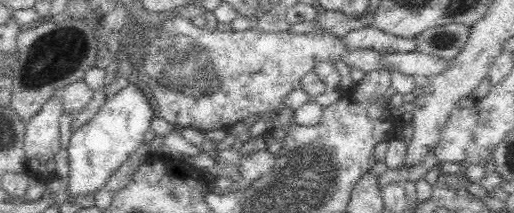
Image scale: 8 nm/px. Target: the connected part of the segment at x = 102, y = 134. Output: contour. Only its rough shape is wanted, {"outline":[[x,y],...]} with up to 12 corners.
{"outline":[[133,82],[67,147],[69,193],[104,188],[152,129]]}

